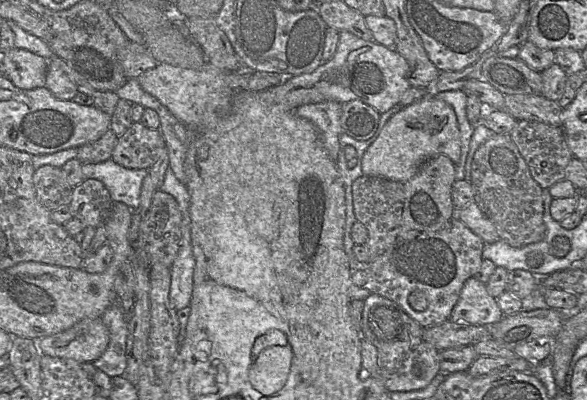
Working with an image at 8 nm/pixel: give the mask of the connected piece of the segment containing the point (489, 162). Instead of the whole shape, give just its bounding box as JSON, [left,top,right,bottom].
[471,134,545,248]

